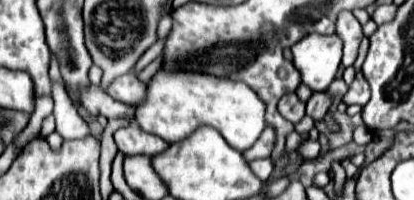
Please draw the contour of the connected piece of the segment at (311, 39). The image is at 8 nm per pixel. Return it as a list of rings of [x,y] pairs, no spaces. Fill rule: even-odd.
[[[309,34],[291,46],[293,64],[301,74],[301,82],[313,92],[327,92],[335,80],[341,62],[341,40],[339,36]]]

